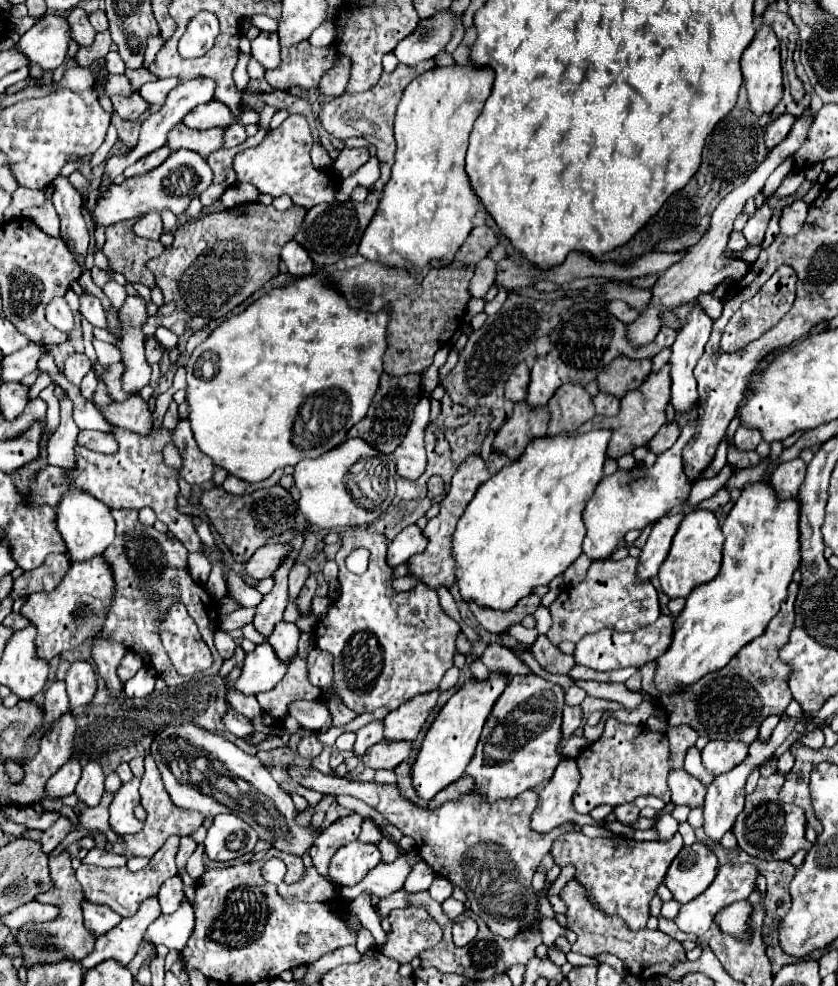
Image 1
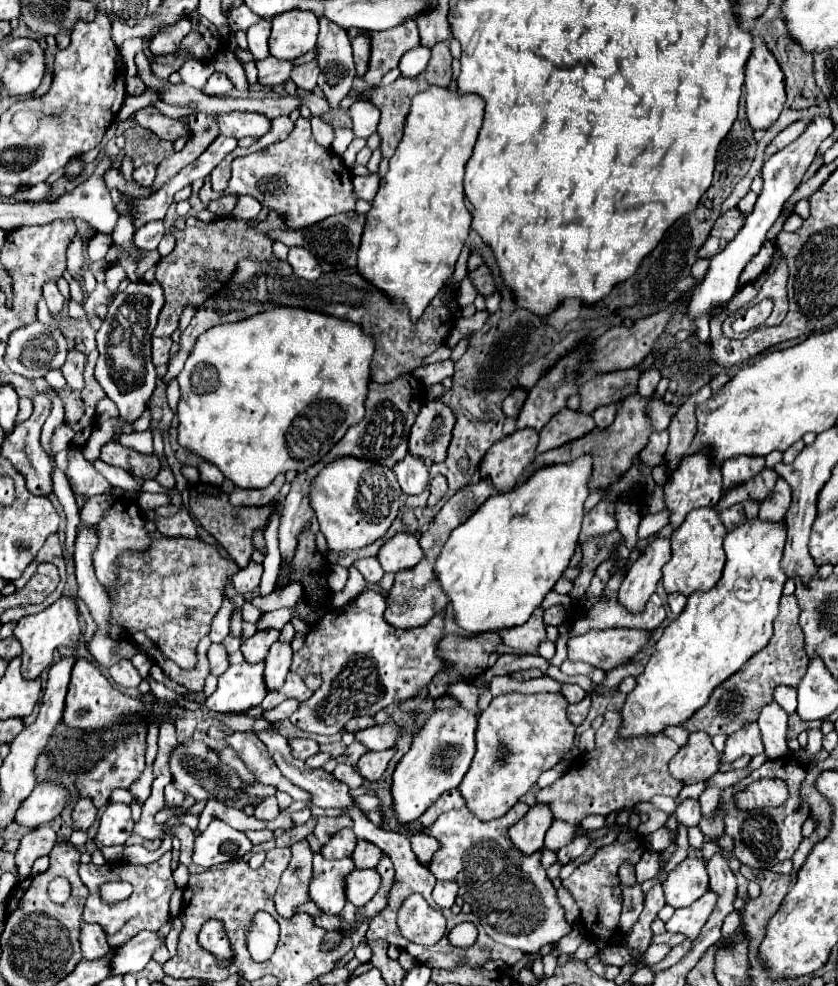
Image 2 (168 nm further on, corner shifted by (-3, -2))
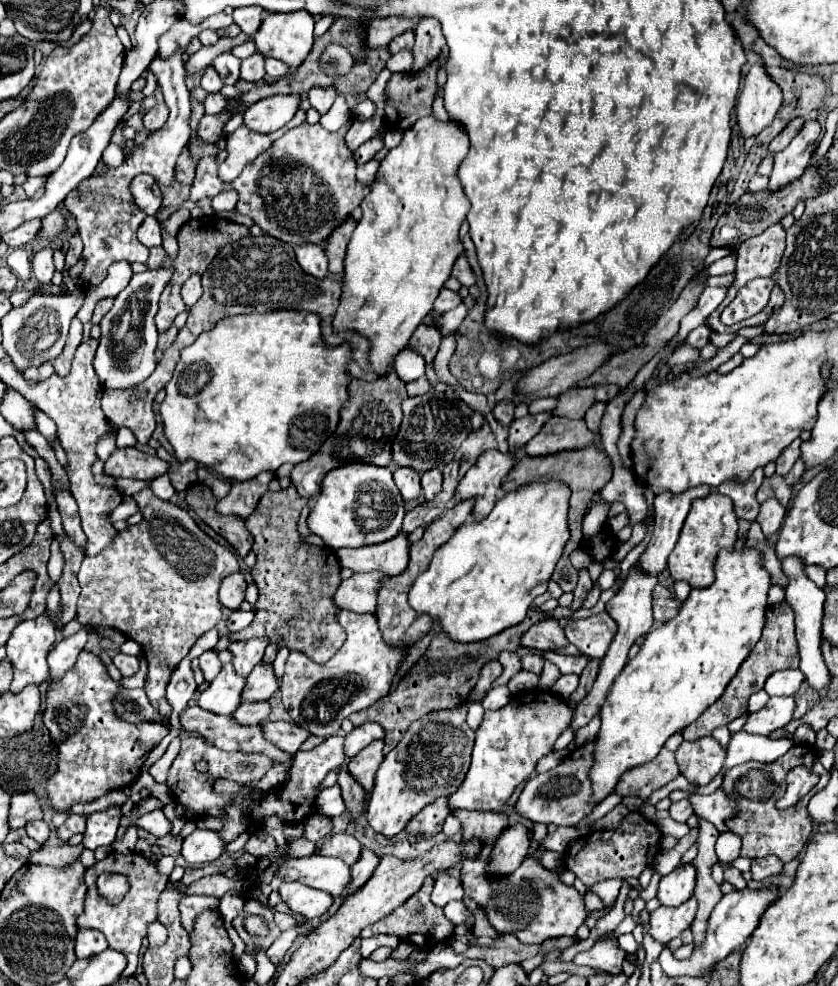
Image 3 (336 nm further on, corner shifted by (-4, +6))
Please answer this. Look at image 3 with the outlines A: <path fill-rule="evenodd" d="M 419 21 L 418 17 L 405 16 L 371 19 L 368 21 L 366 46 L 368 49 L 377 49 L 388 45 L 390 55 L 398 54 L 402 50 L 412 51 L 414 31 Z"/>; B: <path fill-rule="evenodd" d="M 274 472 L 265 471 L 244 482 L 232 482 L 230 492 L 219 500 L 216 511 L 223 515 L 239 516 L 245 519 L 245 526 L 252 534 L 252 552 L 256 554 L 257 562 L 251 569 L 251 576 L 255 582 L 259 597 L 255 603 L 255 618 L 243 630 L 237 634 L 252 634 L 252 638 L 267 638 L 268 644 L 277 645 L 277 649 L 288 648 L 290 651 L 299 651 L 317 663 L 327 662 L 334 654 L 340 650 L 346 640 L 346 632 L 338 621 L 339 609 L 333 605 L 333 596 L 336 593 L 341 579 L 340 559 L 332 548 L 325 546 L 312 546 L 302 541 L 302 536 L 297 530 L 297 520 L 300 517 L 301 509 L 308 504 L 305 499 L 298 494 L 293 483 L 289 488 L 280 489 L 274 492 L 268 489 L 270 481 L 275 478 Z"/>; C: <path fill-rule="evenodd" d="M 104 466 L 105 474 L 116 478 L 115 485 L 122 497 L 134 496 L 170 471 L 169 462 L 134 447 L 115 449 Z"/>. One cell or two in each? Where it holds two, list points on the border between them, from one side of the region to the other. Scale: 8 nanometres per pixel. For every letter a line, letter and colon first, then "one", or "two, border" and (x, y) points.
A: two, border (413, 31), (408, 30), (400, 33), (388, 45)
B: two, border (268, 489), (259, 498), (247, 519)
C: two, border (116, 478), (119, 476), (151, 480)

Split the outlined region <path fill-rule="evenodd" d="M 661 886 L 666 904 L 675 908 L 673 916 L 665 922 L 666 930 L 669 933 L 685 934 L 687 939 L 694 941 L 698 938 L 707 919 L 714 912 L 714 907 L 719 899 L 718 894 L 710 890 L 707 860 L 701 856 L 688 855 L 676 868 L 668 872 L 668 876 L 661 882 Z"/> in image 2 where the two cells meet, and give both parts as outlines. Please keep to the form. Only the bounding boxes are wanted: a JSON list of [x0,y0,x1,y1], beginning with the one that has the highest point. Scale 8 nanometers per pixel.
[[661,855,710,909],[666,890,719,941]]

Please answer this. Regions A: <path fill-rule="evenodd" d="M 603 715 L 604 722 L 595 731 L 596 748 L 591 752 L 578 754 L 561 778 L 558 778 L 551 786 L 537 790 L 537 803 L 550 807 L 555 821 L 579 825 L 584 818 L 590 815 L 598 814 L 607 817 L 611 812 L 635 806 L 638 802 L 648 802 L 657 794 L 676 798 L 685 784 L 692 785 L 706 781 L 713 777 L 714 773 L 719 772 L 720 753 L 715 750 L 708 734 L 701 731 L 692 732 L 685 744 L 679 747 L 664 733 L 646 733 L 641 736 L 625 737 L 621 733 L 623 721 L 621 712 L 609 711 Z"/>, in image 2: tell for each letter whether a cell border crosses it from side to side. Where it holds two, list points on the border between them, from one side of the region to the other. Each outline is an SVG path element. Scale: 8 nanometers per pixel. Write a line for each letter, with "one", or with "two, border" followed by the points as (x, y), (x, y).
A: two, border (679, 747), (668, 761), (667, 768), (674, 777), (684, 784)

